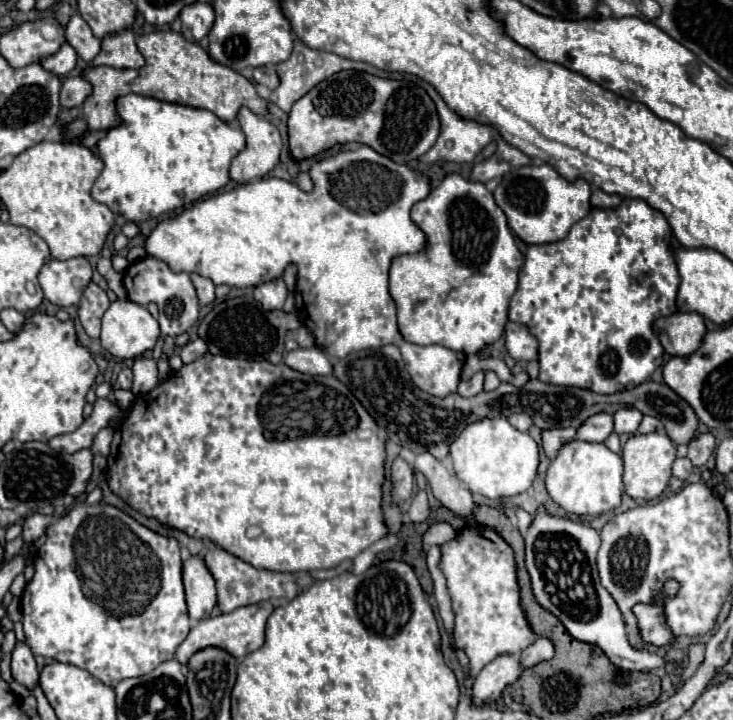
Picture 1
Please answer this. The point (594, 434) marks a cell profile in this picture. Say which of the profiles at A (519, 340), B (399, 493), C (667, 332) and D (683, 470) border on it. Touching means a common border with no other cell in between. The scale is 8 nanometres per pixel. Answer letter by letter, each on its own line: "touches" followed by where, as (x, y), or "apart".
A: apart
B: apart
C: apart
D: apart

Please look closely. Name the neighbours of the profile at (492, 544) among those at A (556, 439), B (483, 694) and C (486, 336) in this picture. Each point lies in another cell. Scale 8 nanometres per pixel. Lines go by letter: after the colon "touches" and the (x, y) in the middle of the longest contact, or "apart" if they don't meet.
A: apart
B: touches (492, 660)
C: apart

